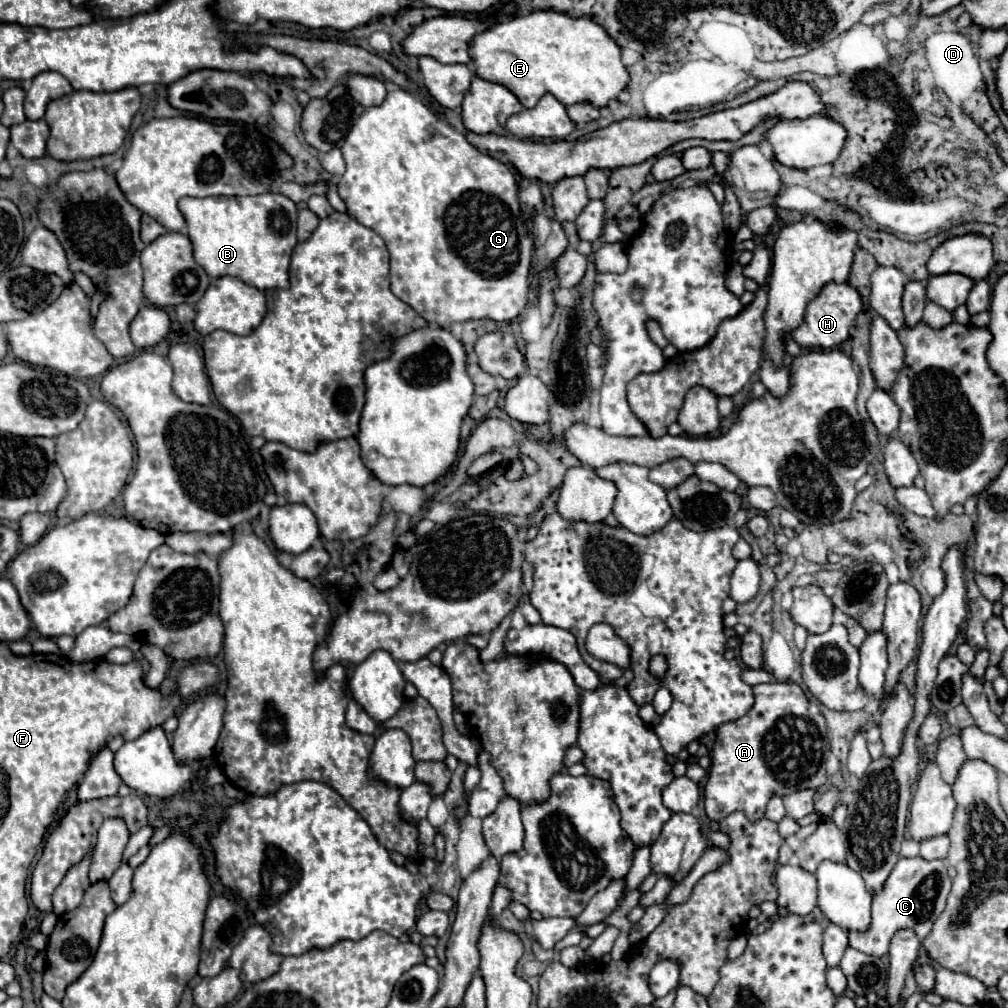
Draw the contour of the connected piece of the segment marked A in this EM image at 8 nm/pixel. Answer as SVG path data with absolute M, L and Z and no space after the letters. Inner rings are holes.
M756 684L754 706L738 720L726 722L716 728L716 742L712 750L712 766L708 772L708 784L704 788L704 808L710 820L722 820L732 812L744 812L750 822L764 818L766 804L772 796L788 796L798 790L818 790L826 784L830 740L828 726L822 714L812 716L808 712L808 698L798 684Z

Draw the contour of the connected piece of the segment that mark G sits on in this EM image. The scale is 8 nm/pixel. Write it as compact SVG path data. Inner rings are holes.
M398 88L386 94L386 100L380 106L366 108L362 116L354 122L350 134L346 136L346 142L342 146L342 154L346 160L346 172L338 180L338 194L346 202L348 212L352 218L356 218L360 224L372 228L384 242L390 252L390 282L392 282L392 292L410 304L422 318L426 318L430 324L448 328L454 322L464 322L464 320L480 320L480 318L490 318L496 322L506 322L516 318L522 308L526 306L528 300L528 288L530 288L530 260L534 252L534 242L524 226L524 216L520 212L518 204L518 184L500 160L478 152L474 146L470 146L456 128L452 128L446 120L440 120L434 116L434 112L420 102L418 96L412 96L410 92Z

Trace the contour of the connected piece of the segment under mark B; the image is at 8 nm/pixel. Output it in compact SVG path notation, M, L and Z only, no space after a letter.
M284 194L256 196L212 196L212 198L182 198L180 212L188 224L196 262L208 270L210 278L234 276L258 290L288 288L290 254L296 246L298 208Z

